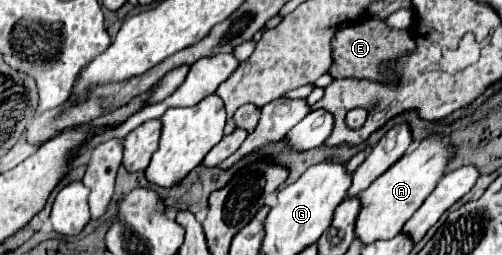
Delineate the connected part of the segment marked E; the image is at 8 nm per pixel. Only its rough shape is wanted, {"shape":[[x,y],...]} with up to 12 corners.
{"shape":[[372,18],[332,42],[334,78],[380,80],[378,66],[414,48],[408,30]]}

